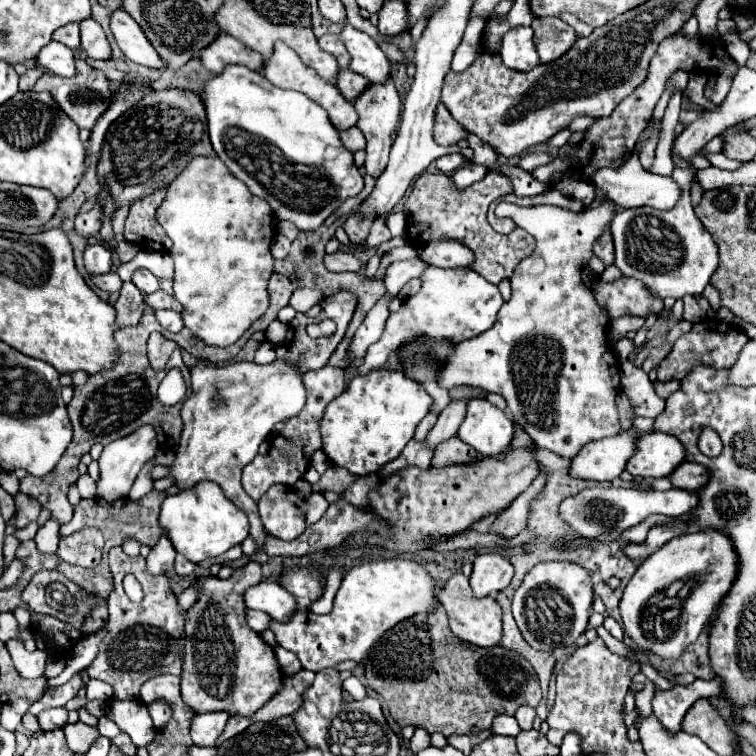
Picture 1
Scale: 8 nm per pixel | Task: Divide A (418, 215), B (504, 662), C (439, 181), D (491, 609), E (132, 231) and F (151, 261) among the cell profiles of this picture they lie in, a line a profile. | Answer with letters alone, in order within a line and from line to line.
A C
B
D
E
F

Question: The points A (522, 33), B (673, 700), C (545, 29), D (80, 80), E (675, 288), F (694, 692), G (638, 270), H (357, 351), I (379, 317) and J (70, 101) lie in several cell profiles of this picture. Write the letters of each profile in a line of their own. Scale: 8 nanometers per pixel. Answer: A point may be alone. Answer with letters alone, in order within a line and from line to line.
A
B F
C
D J
E G
H I

